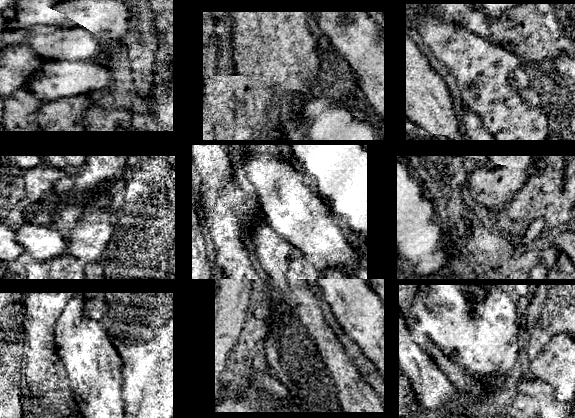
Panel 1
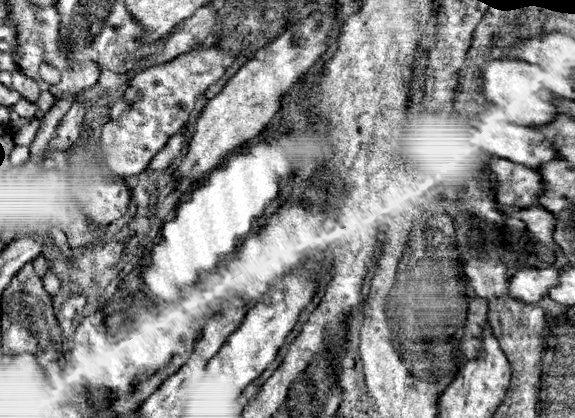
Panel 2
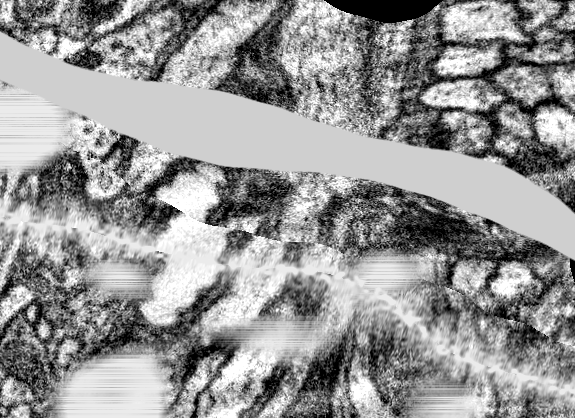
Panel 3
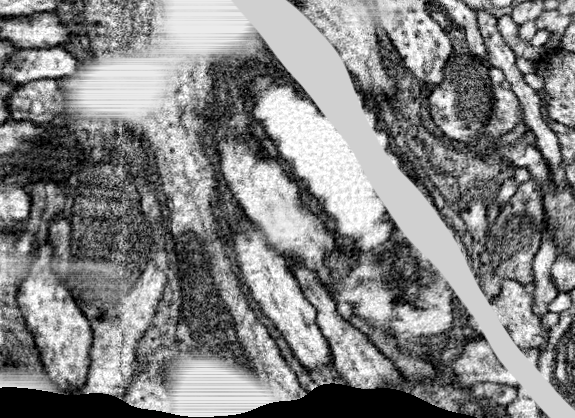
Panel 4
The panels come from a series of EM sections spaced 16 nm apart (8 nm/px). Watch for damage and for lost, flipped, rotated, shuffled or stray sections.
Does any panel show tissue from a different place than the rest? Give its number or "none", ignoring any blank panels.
none

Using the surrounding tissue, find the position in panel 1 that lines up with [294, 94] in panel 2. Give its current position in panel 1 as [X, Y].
[347, 72]

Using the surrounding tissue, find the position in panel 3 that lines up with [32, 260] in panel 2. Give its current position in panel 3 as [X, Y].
[25, 309]

